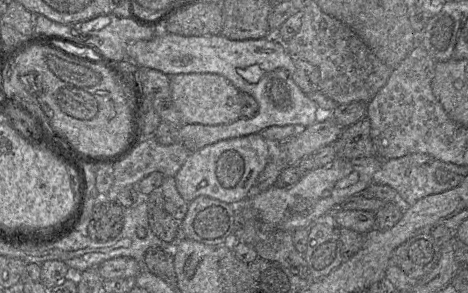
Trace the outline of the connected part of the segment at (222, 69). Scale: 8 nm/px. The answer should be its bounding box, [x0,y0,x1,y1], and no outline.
[126,31,321,151]

